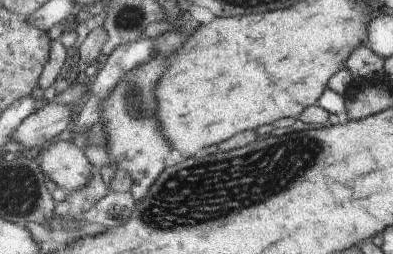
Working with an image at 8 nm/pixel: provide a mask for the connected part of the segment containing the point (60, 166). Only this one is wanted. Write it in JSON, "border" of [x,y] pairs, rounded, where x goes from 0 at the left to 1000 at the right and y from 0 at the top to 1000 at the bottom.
{"border":[[[168,539],[135,555],[87,602],[115,689],[168,756],[232,724],[237,654],[214,583],[191,575]]]}

